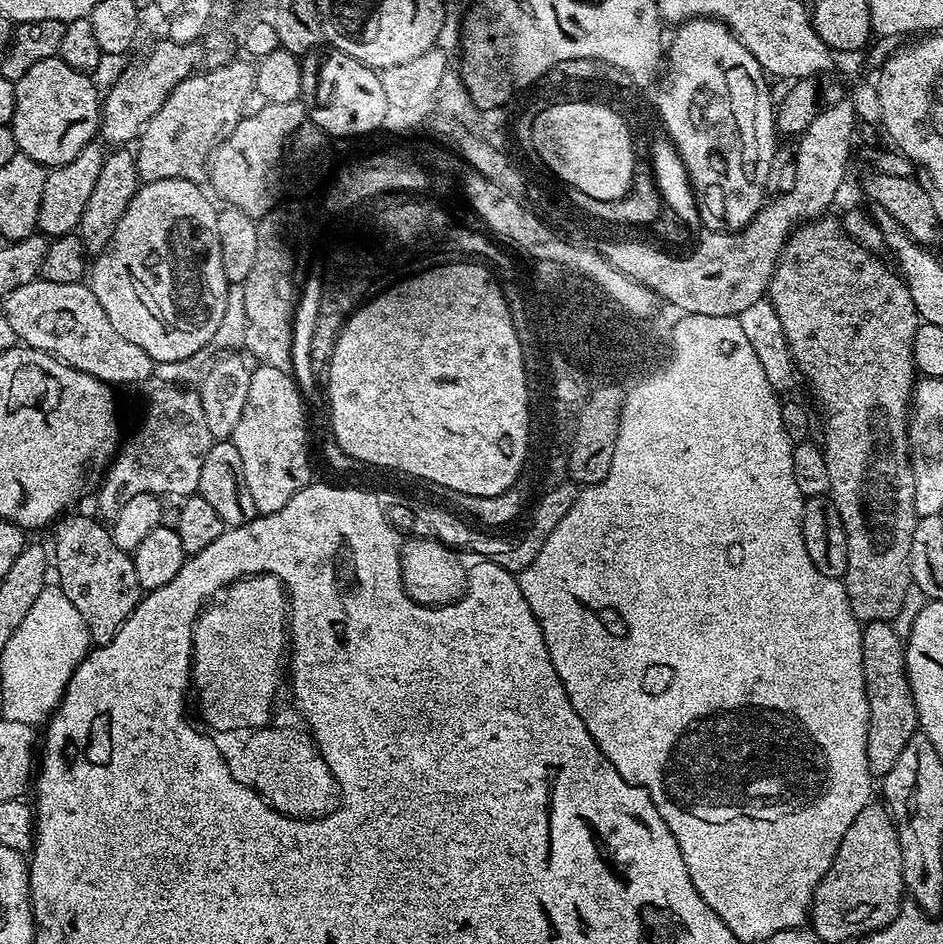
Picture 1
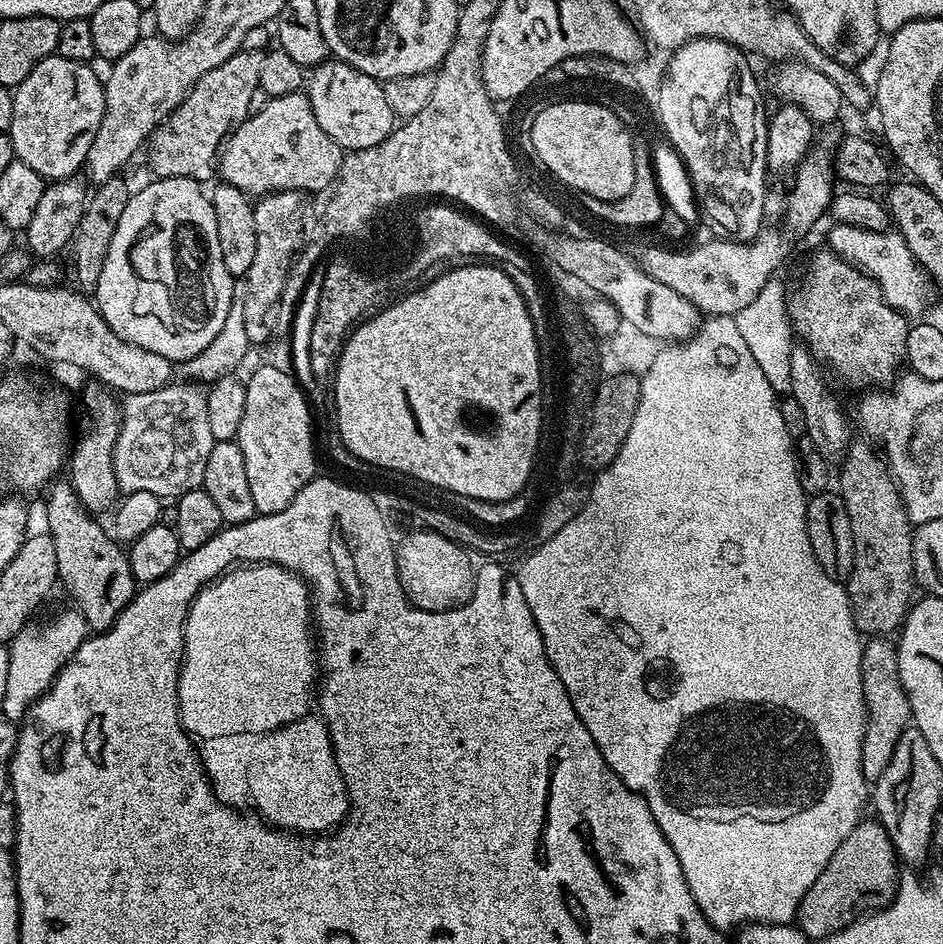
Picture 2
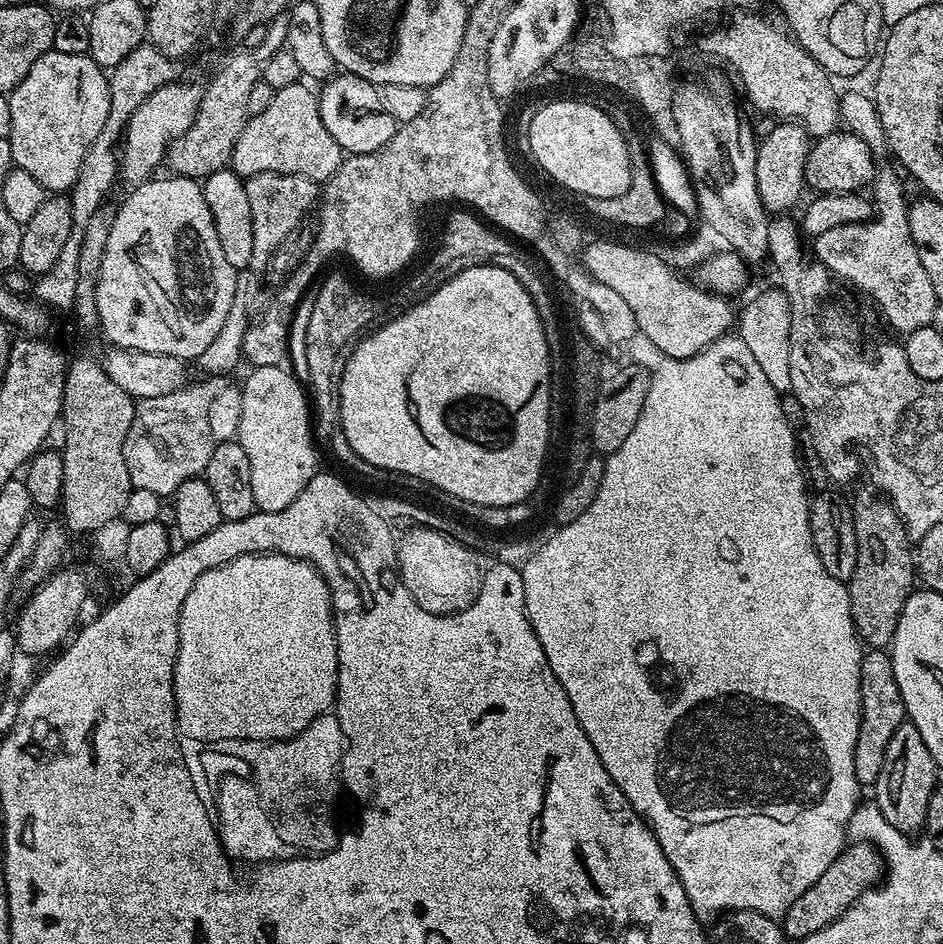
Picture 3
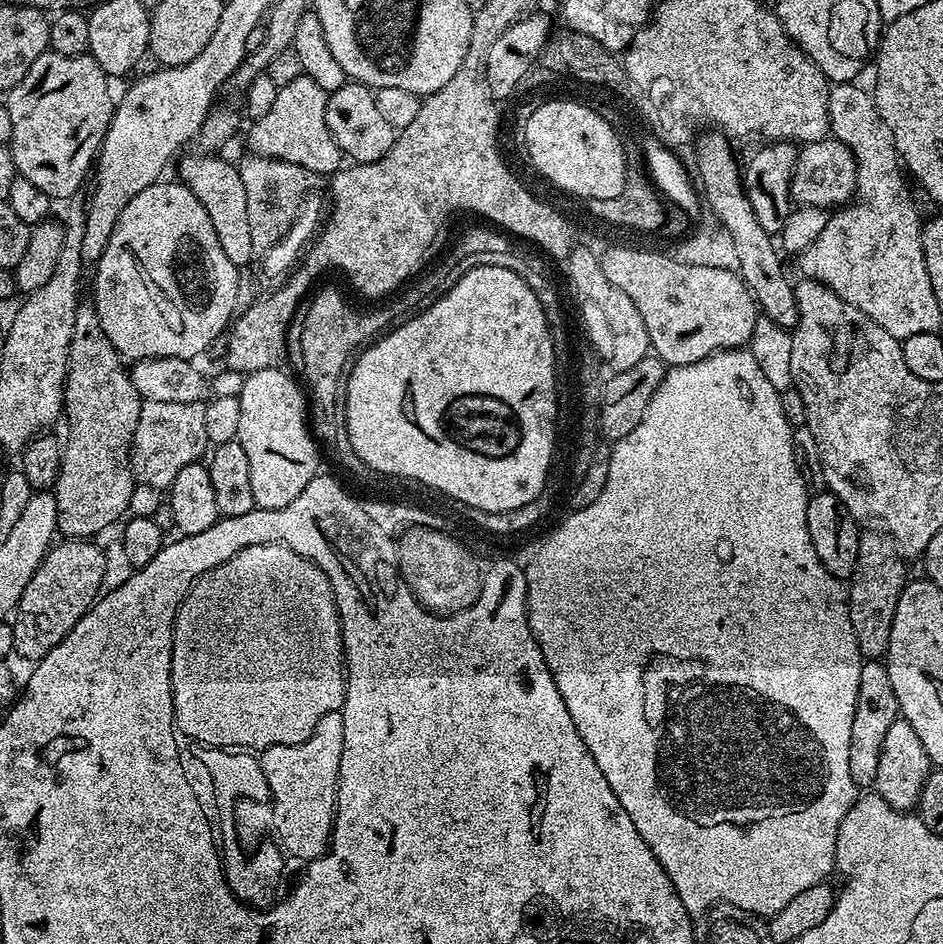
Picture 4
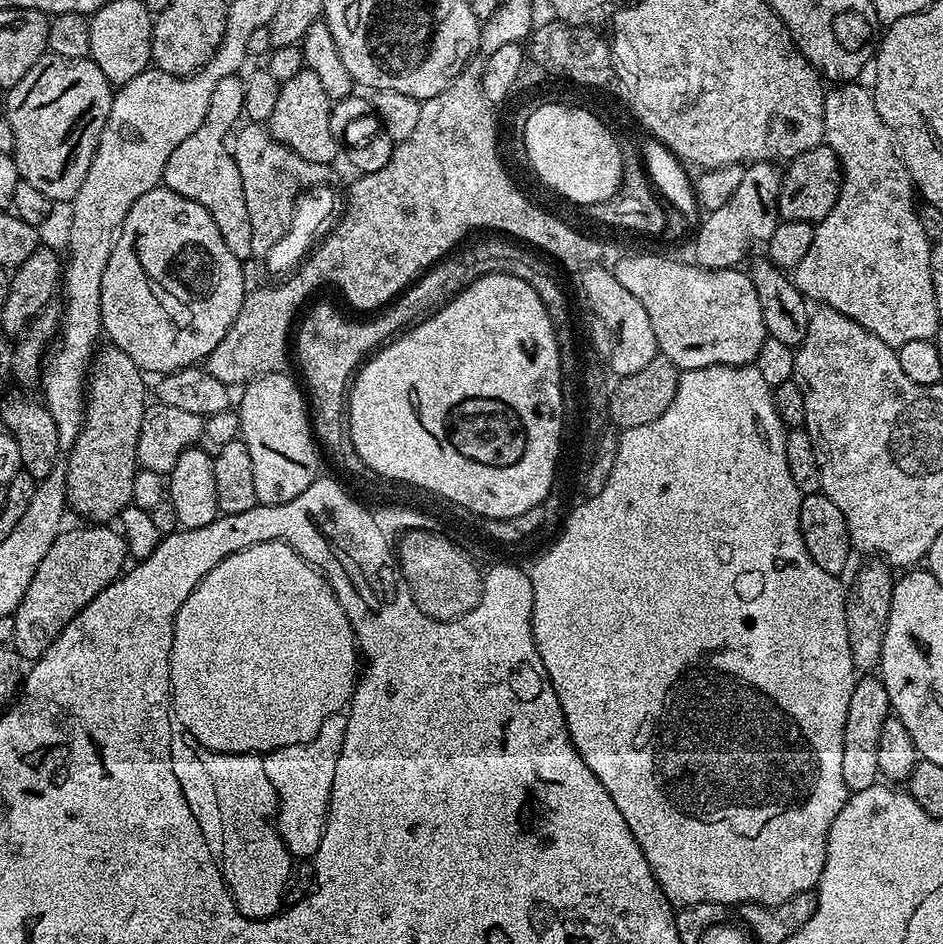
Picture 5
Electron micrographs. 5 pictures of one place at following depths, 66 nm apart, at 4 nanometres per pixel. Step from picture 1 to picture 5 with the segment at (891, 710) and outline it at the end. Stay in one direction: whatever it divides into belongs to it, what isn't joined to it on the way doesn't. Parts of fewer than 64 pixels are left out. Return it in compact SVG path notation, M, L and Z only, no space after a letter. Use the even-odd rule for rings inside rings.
M861 675L854 686L854 694L850 694L850 710L846 710L846 730L842 738L842 782L846 782L849 793L870 790L870 786L881 779L878 738L882 738L882 726L891 712L892 703L879 675Z

